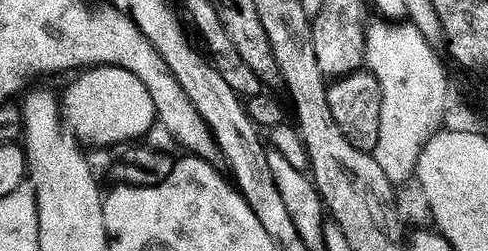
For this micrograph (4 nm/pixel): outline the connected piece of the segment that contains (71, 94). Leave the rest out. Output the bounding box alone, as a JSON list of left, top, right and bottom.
[60,62,155,148]

